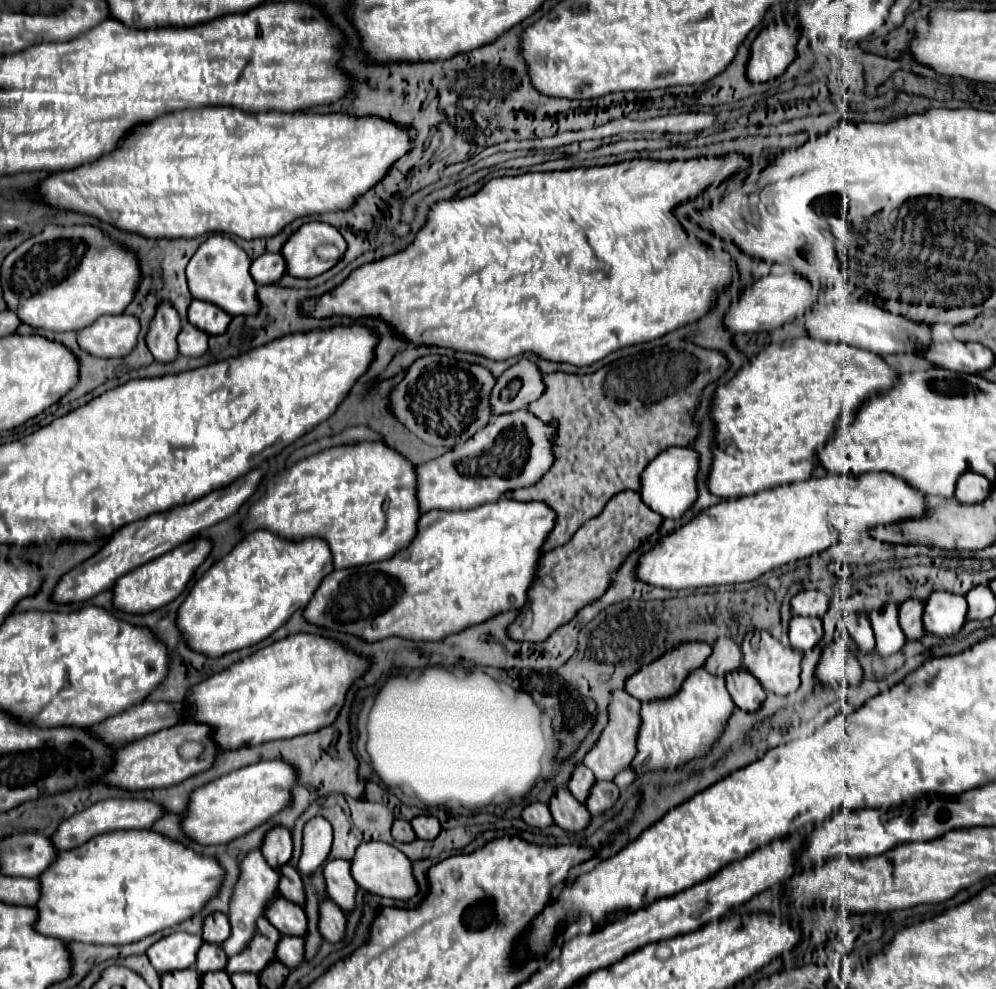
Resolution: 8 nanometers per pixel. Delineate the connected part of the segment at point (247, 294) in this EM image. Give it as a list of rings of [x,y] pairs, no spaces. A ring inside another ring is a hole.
[[[221,234],[209,236],[199,246],[199,250],[195,252],[195,256],[191,258],[191,262],[187,266],[187,280],[189,280],[193,298],[217,304],[231,316],[259,314],[261,304],[259,304],[259,296],[257,296],[257,284],[249,274],[249,266],[251,266],[251,258],[233,240],[229,240]]]

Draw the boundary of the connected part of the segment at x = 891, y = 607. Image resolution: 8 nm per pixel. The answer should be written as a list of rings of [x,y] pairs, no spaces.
[[[887,604],[883,610],[871,612],[869,620],[877,640],[877,646],[875,646],[877,654],[879,656],[897,654],[905,644],[905,636],[897,622],[897,604]]]

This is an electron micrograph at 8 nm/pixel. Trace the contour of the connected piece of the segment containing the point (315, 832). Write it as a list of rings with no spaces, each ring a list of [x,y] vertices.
[[[313,818],[303,830],[303,854],[297,870],[303,876],[313,876],[331,852],[331,824],[323,818]]]

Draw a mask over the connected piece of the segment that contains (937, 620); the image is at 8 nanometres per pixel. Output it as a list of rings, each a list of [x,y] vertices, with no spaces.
[[[935,592],[931,600],[925,602],[923,626],[927,634],[939,638],[955,636],[963,624],[967,614],[967,602],[963,596],[951,596],[949,592]]]

